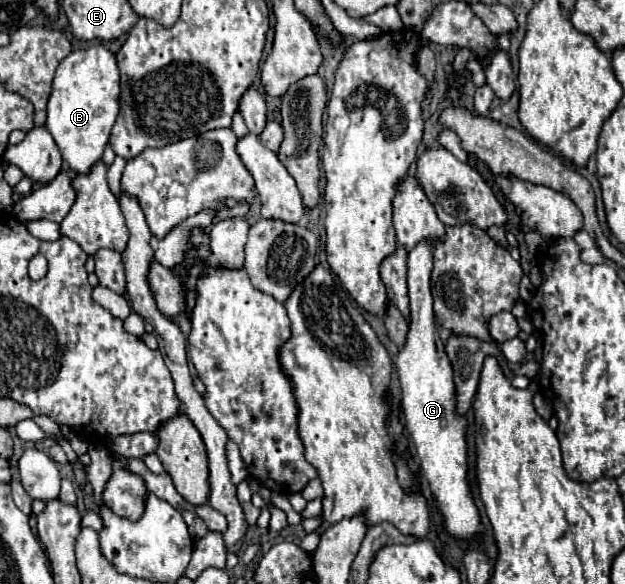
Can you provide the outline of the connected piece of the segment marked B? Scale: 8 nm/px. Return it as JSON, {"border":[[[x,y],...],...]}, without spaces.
{"border":[[[101,43],[73,51],[59,63],[47,103],[45,127],[53,135],[61,157],[71,171],[87,175],[101,159],[119,113],[119,93],[119,69],[115,55]]]}

